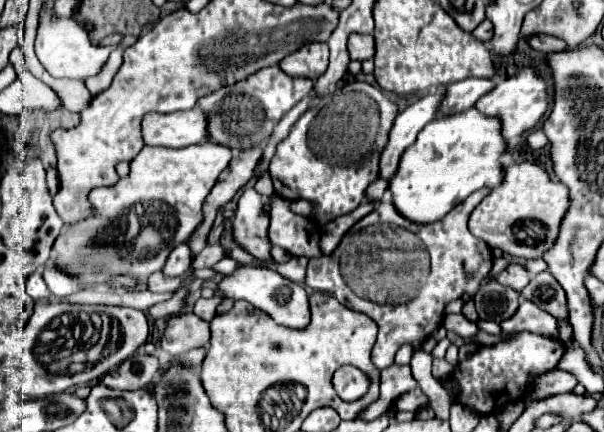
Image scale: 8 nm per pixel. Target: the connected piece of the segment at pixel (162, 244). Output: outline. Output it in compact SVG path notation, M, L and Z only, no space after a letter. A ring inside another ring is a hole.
M212 141L184 149L144 147L130 163L128 177L112 187L98 187L90 193L90 203L98 215L60 235L54 243L52 261L66 273L82 277L88 283L98 283L98 279L106 279L106 275L138 275L138 279L144 279L152 271L160 271L178 241L186 241L202 223L202 203L230 159L232 149ZM136 203L142 203L144 213L138 233L130 233L128 209ZM144 227L158 229L158 233L152 235L154 239L142 239ZM114 243L122 243L122 247ZM130 247L138 251L138 258L127 255Z

